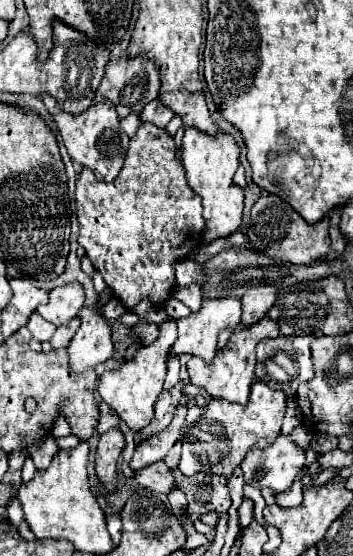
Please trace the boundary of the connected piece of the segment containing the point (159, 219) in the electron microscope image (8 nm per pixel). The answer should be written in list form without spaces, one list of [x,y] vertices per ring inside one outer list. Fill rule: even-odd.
[[[141,124],[137,134],[131,138],[131,146],[119,176],[113,182],[99,182],[93,172],[81,170],[77,182],[77,216],[79,216],[79,244],[85,256],[93,262],[95,270],[101,272],[113,294],[129,308],[143,298],[149,298],[155,306],[165,304],[173,294],[175,274],[173,264],[183,260],[193,248],[201,244],[201,232],[205,220],[201,216],[201,198],[187,186],[185,170],[175,158],[173,138],[153,124]]]

